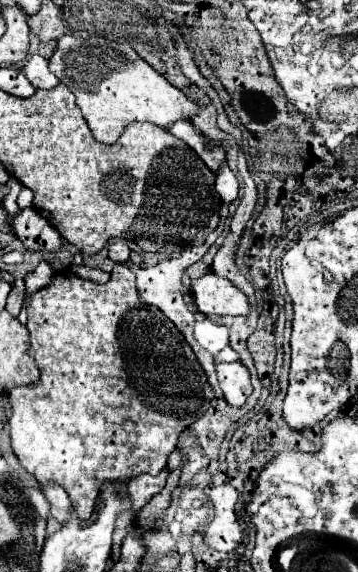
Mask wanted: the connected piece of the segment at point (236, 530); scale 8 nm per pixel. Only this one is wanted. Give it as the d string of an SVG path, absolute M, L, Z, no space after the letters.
M229 483L211 489L211 501L215 507L215 517L207 525L205 543L219 551L233 551L243 543L243 527L235 517L235 503L239 493Z

